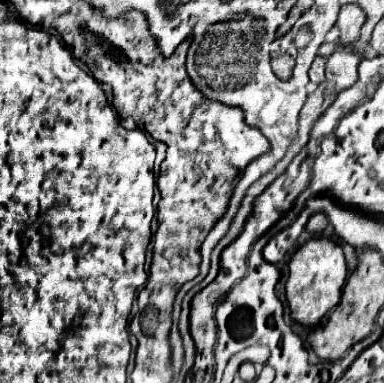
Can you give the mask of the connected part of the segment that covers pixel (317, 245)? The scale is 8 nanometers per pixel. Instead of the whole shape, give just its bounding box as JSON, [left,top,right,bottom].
[286,238,346,328]

